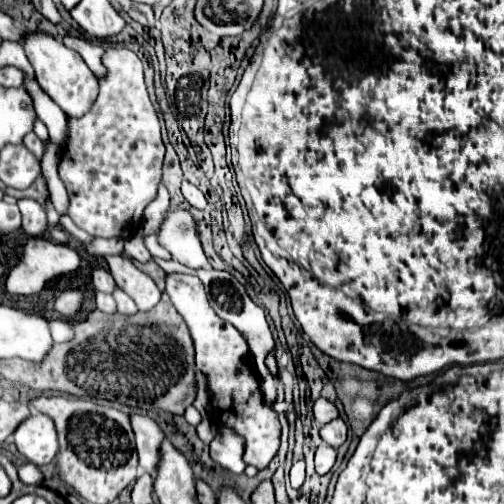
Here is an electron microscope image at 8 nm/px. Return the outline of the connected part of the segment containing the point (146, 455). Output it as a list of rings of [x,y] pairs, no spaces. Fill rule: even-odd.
[[[130,414],[132,418],[132,428],[136,434],[136,448],[138,448],[138,456],[140,456],[140,470],[150,474],[152,478],[156,476],[158,464],[160,464],[160,446],[164,440],[164,434],[160,430],[160,426],[148,418],[148,416],[140,416],[140,414]]]

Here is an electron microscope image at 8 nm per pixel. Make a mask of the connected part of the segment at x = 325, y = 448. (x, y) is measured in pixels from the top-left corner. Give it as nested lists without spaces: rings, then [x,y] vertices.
[[[328,444],[318,446],[318,450],[316,450],[316,472],[318,474],[330,472],[334,462],[336,462],[336,450],[332,446],[328,446]]]

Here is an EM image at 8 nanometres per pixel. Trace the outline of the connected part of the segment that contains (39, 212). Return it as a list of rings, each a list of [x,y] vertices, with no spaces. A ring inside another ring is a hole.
[[[20,198],[18,208],[22,212],[22,228],[24,228],[24,232],[30,238],[32,236],[42,236],[46,232],[46,228],[48,228],[46,212],[44,212],[42,204],[38,204],[32,198]]]

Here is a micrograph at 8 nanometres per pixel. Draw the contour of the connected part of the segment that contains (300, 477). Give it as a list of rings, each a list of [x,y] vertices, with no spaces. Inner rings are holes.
[[[300,460],[300,462],[294,462],[294,466],[290,468],[289,472],[290,484],[292,484],[292,488],[294,488],[294,490],[302,488],[302,484],[304,484],[305,477],[306,477],[305,461]]]

